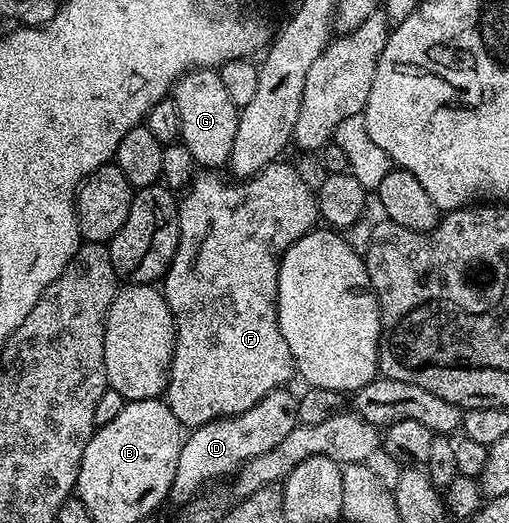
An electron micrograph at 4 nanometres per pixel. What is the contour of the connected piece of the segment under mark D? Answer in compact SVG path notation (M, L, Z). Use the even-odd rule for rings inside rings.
M289 388L267 392L247 412L239 412L231 418L216 418L207 424L196 427L193 434L184 439L179 452L179 464L175 468L175 480L169 489L169 498L178 504L192 499L204 482L212 478L221 478L250 462L263 452L271 452L279 440L284 440L287 432L299 425L298 395L293 395Z

